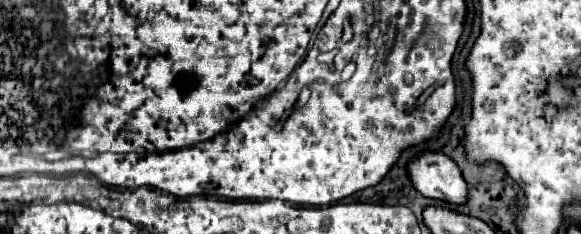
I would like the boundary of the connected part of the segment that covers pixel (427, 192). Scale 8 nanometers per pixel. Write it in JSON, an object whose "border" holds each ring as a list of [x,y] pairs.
{"border":[[[424,153],[408,165],[414,187],[430,199],[462,205],[466,203],[468,185],[458,165],[444,153]]]}

